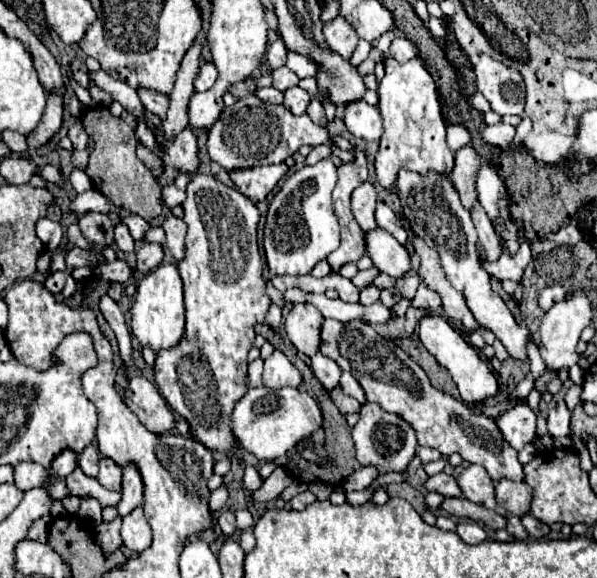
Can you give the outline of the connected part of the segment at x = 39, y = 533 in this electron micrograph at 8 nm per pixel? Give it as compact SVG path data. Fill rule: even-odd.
M43 517L43 519L35 521L35 523L31 525L31 531L29 531L27 539L45 543L45 541L47 541L47 523L51 523L51 519L53 519L53 517Z

